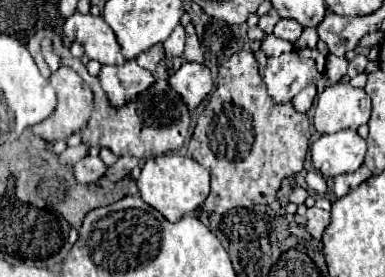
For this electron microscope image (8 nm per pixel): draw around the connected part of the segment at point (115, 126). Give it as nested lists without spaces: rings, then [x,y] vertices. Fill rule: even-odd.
[[[42,29],[38,31],[34,37],[30,37],[28,41],[28,51],[32,53],[38,69],[42,73],[46,73],[46,61],[42,57],[40,51],[40,41],[48,37],[54,45],[54,51],[60,57],[62,65],[72,67],[74,71],[80,73],[80,77],[90,85],[92,93],[94,93],[94,111],[92,117],[88,121],[88,127],[82,131],[82,141],[90,143],[92,147],[108,147],[114,155],[122,157],[122,155],[132,155],[136,159],[148,159],[154,155],[162,155],[162,153],[170,153],[170,151],[178,151],[184,145],[184,139],[188,135],[190,129],[190,113],[186,103],[182,101],[182,97],[168,85],[168,81],[156,81],[148,91],[144,91],[138,99],[130,101],[128,105],[124,105],[122,109],[116,109],[108,103],[106,93],[100,87],[98,77],[90,77],[84,63],[80,59],[76,59],[70,49],[62,43],[62,39],[50,31],[50,29]]]

